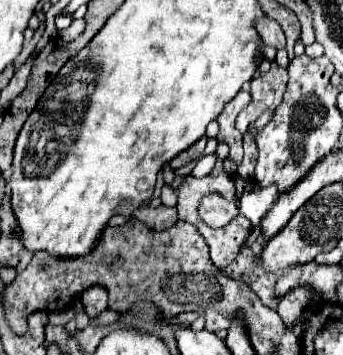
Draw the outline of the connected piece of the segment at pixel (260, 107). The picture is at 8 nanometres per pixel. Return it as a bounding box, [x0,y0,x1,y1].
[236,62,288,134]

